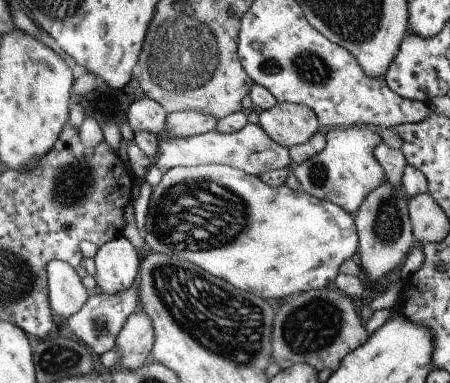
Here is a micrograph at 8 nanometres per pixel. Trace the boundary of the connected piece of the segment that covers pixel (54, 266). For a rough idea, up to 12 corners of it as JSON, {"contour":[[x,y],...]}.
{"contour":[[49,262],[53,314],[68,319],[90,297],[75,267]]}

